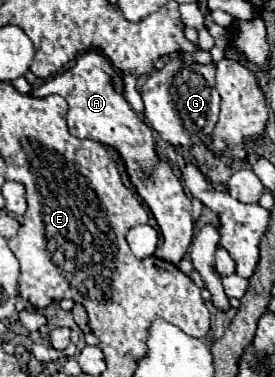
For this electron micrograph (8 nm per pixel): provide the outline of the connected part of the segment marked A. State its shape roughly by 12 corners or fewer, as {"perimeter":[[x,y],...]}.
{"perimeter":[[97,51],[33,89],[61,95],[69,131],[115,147],[179,265],[191,201]]}

